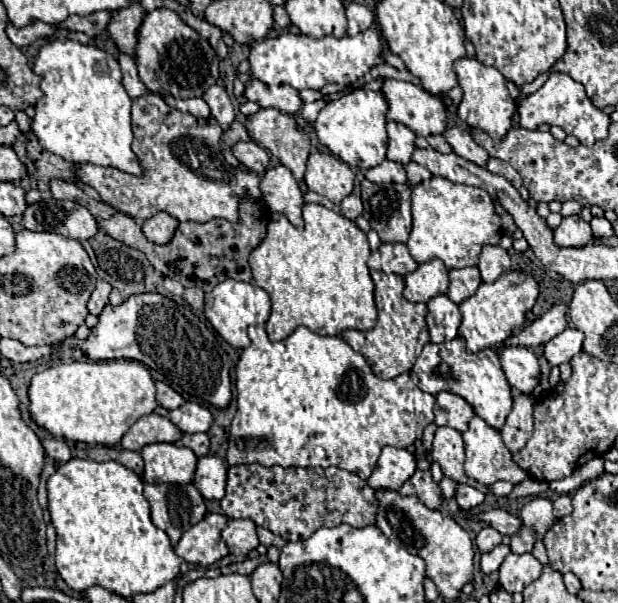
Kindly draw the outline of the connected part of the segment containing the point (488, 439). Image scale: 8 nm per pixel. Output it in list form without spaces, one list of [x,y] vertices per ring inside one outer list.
[[[472,417],[470,419],[470,427],[468,427],[466,433],[462,433],[462,437],[464,437],[464,449],[466,449],[464,473],[468,475],[468,479],[474,479],[474,481],[484,483],[484,485],[492,485],[492,483],[496,483],[500,479],[512,481],[512,483],[520,483],[520,481],[524,481],[528,477],[512,461],[512,453],[506,449],[500,433],[496,429],[488,427],[480,417]]]

